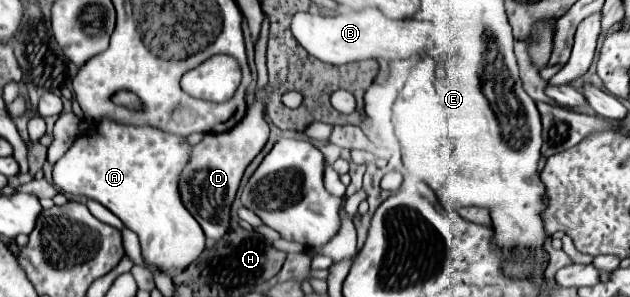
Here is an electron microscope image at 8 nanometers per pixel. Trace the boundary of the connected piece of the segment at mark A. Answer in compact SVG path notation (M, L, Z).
M101 118L95 124L95 134L81 134L73 146L63 154L63 158L53 166L53 182L63 194L77 198L91 198L111 210L121 222L139 236L143 258L165 272L179 272L187 268L205 248L205 234L199 222L189 214L181 200L179 178L191 160L193 144L185 136L165 132L161 128L143 124L121 124L113 118Z

